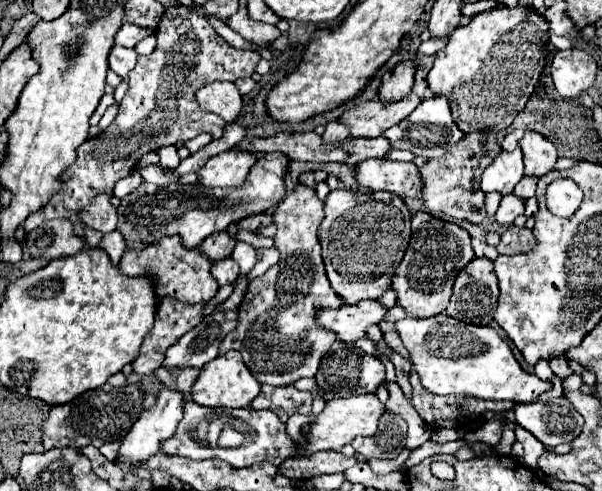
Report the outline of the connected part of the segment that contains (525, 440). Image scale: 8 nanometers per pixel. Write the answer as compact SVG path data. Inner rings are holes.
M520 425L514 429L514 433L518 441L524 445L524 465L534 471L538 457L544 453L544 445L534 435L528 435L528 431L524 431Z

